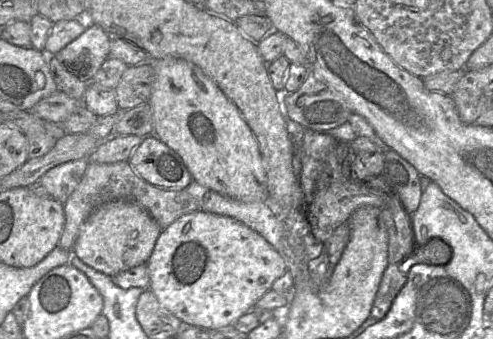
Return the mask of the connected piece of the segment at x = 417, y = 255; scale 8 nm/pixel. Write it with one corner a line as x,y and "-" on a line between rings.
433,238
424,245
415,245
413,253
399,263
399,269
407,273
415,264
445,265
451,257
451,247
440,238

